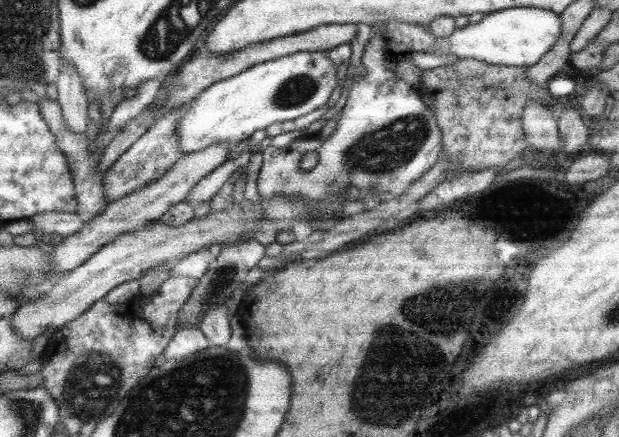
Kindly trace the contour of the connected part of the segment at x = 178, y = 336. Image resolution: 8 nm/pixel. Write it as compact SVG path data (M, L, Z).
M183 326L173 334L163 355L166 361L179 360L191 356L197 351L205 350L207 347L209 347L208 340L200 328Z

